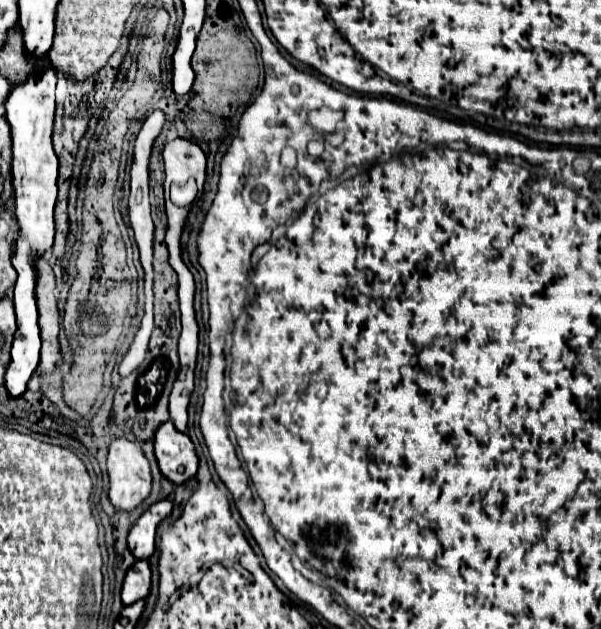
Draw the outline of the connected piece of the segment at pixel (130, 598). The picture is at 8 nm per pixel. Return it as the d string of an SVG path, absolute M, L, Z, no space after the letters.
M136 561L124 577L122 583L122 603L132 605L140 599L146 599L150 591L150 567L148 561Z

